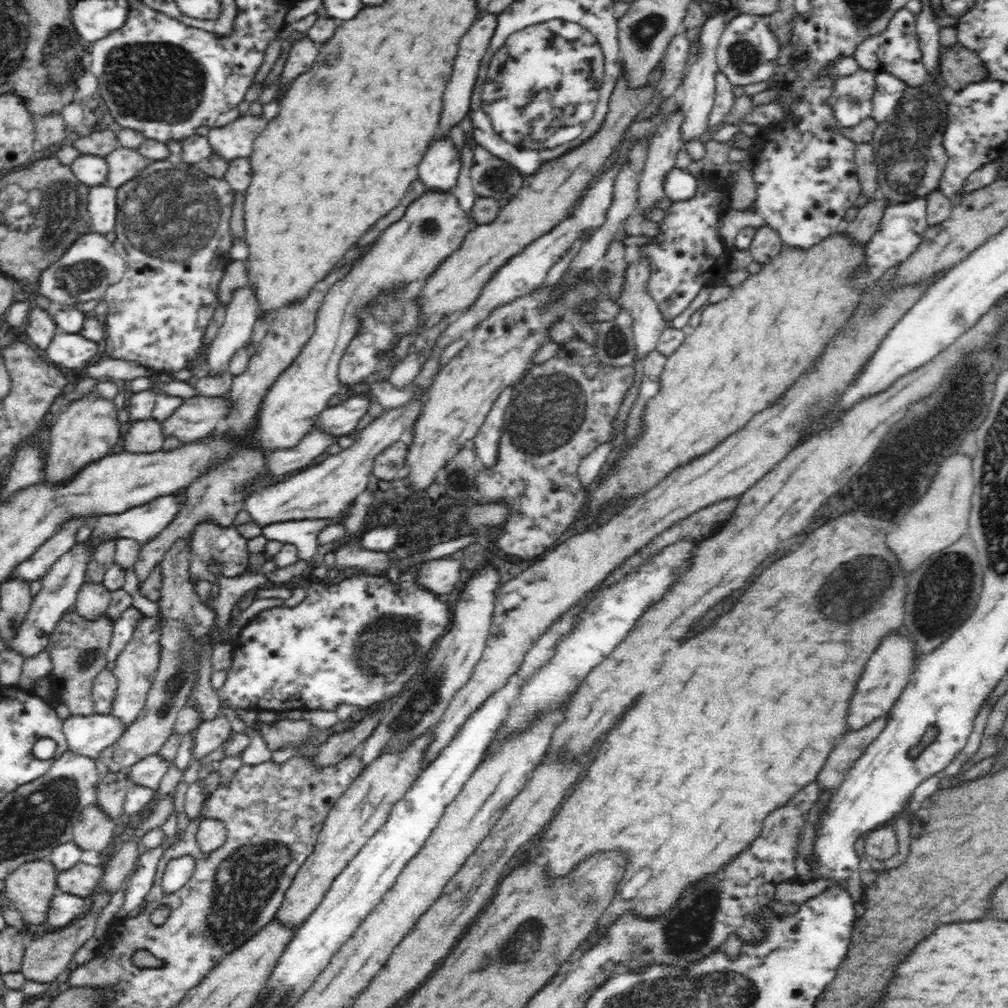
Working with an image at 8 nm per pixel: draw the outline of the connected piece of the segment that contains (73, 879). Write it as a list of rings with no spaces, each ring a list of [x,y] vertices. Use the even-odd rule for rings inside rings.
[[[78,862],[72,868],[57,873],[58,892],[88,899],[102,878],[103,868]]]

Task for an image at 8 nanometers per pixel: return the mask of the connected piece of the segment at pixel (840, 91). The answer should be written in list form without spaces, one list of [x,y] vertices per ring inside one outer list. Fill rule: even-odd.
[[[866,70],[835,80],[828,104],[840,126],[854,127],[871,116],[875,82],[876,76]]]

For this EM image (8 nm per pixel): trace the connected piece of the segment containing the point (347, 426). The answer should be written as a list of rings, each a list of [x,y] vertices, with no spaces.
[[[350,397],[341,403],[328,406],[317,416],[313,429],[324,431],[334,438],[355,434],[356,424],[368,411],[368,400],[362,397]]]

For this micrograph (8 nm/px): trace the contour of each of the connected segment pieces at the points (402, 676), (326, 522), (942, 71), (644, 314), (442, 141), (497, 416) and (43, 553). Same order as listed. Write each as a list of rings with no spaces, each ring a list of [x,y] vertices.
[[[412,568],[406,576],[400,576],[400,594],[394,594],[394,586],[388,578],[380,578],[380,576],[354,576],[350,580],[340,581],[340,584],[334,586],[322,586],[322,584],[308,585],[306,597],[294,608],[272,608],[272,610],[262,610],[255,616],[246,626],[241,628],[234,641],[231,642],[231,659],[232,666],[227,672],[227,680],[224,686],[217,691],[220,701],[225,706],[246,708],[246,710],[254,711],[290,711],[290,710],[334,710],[338,704],[346,702],[346,704],[354,704],[354,707],[362,706],[368,708],[372,704],[378,704],[382,700],[388,700],[392,696],[396,696],[404,684],[408,684],[408,680],[418,672],[418,668],[422,668],[426,654],[430,652],[430,648],[434,646],[434,642],[448,630],[448,622],[450,622],[450,608],[440,602],[432,591],[427,591],[424,587],[416,588],[414,584],[416,580],[416,568]]]
[[[348,506],[348,508],[346,508],[346,510],[342,512],[342,516],[336,519],[306,519],[306,520],[299,520],[299,521],[288,521],[288,522],[283,522],[283,523],[276,523],[276,524],[270,523],[267,527],[264,527],[261,530],[261,534],[265,536],[267,539],[269,539],[270,541],[275,540],[275,541],[280,541],[282,543],[292,544],[293,546],[296,546],[297,552],[298,552],[298,561],[308,563],[312,561],[312,557],[317,553],[317,548],[319,545],[318,545],[316,538],[318,538],[318,533],[323,528],[326,528],[326,526],[330,526],[332,522],[337,522],[337,520],[341,519],[342,517],[344,517],[344,520],[345,520],[349,514],[348,512],[351,507],[352,506]]]
[[[956,42],[941,47],[938,75],[944,84],[958,92],[966,85],[987,80],[988,70],[973,50]]]
[[[640,258],[639,261],[626,267],[625,283],[621,292],[622,308],[633,318],[636,346],[634,361],[646,358],[647,354],[657,350],[658,339],[669,324],[656,306],[656,301],[646,293],[649,276],[648,263],[644,258]]]
[[[436,136],[420,162],[419,179],[427,191],[445,191],[456,186],[461,164],[458,150],[449,136]]]
[[[506,387],[506,390],[500,393],[478,434],[470,440],[469,445],[476,453],[477,462],[480,463],[480,466],[495,465],[499,442],[503,433],[502,428],[504,428],[504,412],[511,402],[512,392],[513,387]]]
[[[96,517],[89,519],[72,519],[66,523],[54,536],[48,539],[44,546],[38,547],[38,552],[32,558],[18,565],[16,570],[12,570],[12,576],[22,579],[22,581],[36,581],[44,578],[54,564],[68,554],[72,547],[76,546],[76,531],[80,526],[89,525],[96,521]]]

